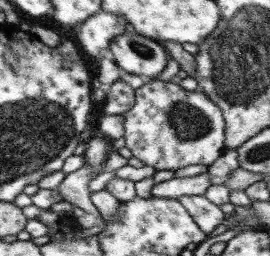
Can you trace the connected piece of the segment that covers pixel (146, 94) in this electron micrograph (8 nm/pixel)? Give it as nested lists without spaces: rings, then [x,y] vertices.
[[[158,79],[148,80],[142,87],[135,89],[135,102],[133,106],[124,113],[121,113],[124,118],[124,141],[126,147],[130,149],[133,156],[144,163],[144,165],[151,165],[156,170],[168,169],[178,172],[179,169],[188,165],[206,165],[211,166],[222,154],[226,152],[225,147],[225,120],[223,117],[223,111],[202,91],[199,89],[196,91],[184,90],[178,84],[173,82],[165,82]]]

